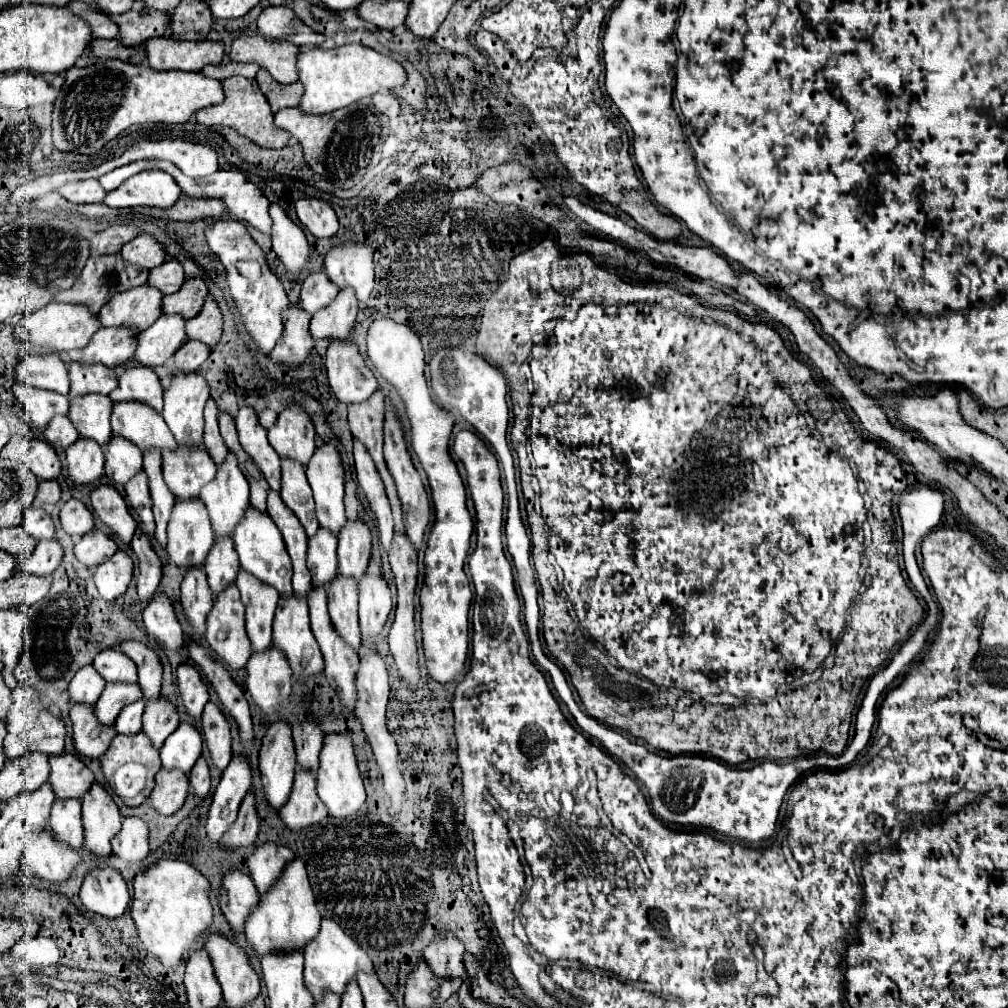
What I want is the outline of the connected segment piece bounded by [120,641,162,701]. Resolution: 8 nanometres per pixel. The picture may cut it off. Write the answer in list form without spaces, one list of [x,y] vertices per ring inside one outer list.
[[[124,641],[120,651],[128,655],[138,667],[138,685],[144,693],[144,701],[156,701],[160,697],[162,683],[162,665],[156,653],[138,641]]]

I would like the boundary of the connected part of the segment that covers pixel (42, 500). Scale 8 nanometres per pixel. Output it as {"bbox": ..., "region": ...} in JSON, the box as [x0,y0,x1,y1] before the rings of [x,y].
{"bbox":[35,480,61,507],"region":[[[43,480],[38,484],[38,490],[35,497],[36,507],[42,505],[54,505],[61,497],[61,487],[55,480]]]}

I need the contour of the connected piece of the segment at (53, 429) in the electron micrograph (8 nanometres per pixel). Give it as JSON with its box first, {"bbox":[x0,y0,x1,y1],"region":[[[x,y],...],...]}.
{"bbox":[44,417,78,449],"region":[[[56,417],[56,421],[52,421],[52,425],[48,425],[48,429],[44,431],[44,437],[54,447],[68,449],[68,445],[76,443],[78,433],[76,433],[74,425],[68,421],[68,417]]]}

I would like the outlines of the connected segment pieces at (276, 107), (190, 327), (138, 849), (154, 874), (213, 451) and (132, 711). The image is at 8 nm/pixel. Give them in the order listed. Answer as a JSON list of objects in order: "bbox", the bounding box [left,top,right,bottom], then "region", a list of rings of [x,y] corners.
[{"bbox":[256,69,304,113],"region":[[[264,69],[258,71],[256,83],[258,83],[260,91],[266,95],[272,113],[278,113],[284,107],[298,105],[302,93],[304,93],[304,89],[302,89],[302,85],[298,81],[292,83],[292,85],[280,85],[280,83],[272,81],[272,77],[268,77],[268,73]]]},{"bbox":[186,299,222,345],"region":[[[206,299],[202,311],[192,319],[186,321],[186,335],[190,341],[200,341],[204,345],[216,345],[222,333],[222,315],[214,299]]]},{"bbox":[112,817,148,863],"region":[[[126,817],[122,831],[112,839],[112,853],[126,863],[140,863],[148,857],[148,827],[138,817]]]},{"bbox":[132,859,214,969],"region":[[[162,859],[138,873],[134,879],[132,919],[138,929],[142,947],[152,953],[166,969],[186,963],[186,953],[194,947],[204,931],[212,925],[214,911],[210,905],[210,883],[190,863]]]},{"bbox":[204,399,228,467],"region":[[[208,399],[206,407],[204,407],[204,447],[208,451],[208,455],[212,457],[212,461],[216,463],[216,467],[220,467],[228,455],[228,449],[218,433],[218,411],[212,399]]]},{"bbox":[116,701,144,735],"region":[[[136,701],[132,705],[126,705],[120,711],[120,717],[116,719],[116,733],[122,735],[136,735],[140,731],[140,721],[144,713],[144,701]]]}]

